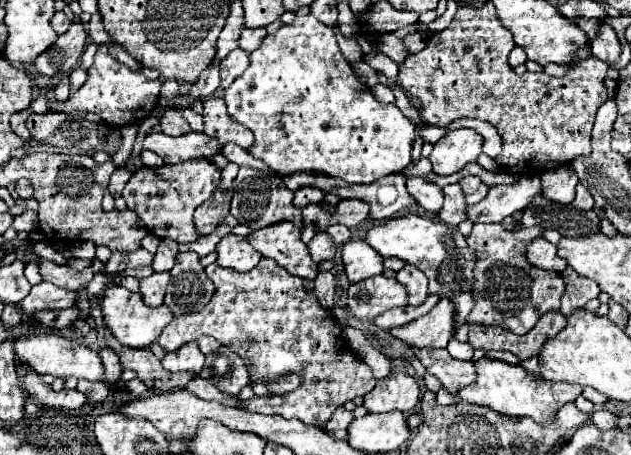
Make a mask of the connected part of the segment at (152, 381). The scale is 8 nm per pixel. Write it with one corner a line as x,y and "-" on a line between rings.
106,329
106,343
118,353
124,369
136,371
138,379
142,379
152,393
166,393
174,389
184,389
192,379
192,373
168,373
160,361
146,349
130,349
122,347
112,333

